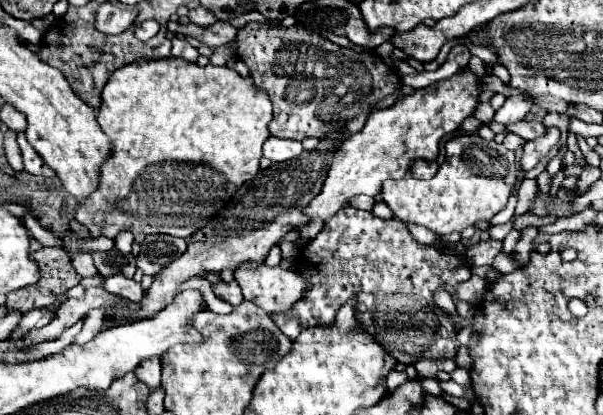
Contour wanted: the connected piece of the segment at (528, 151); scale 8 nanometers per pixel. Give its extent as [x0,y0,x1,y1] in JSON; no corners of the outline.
[521,127,561,171]

